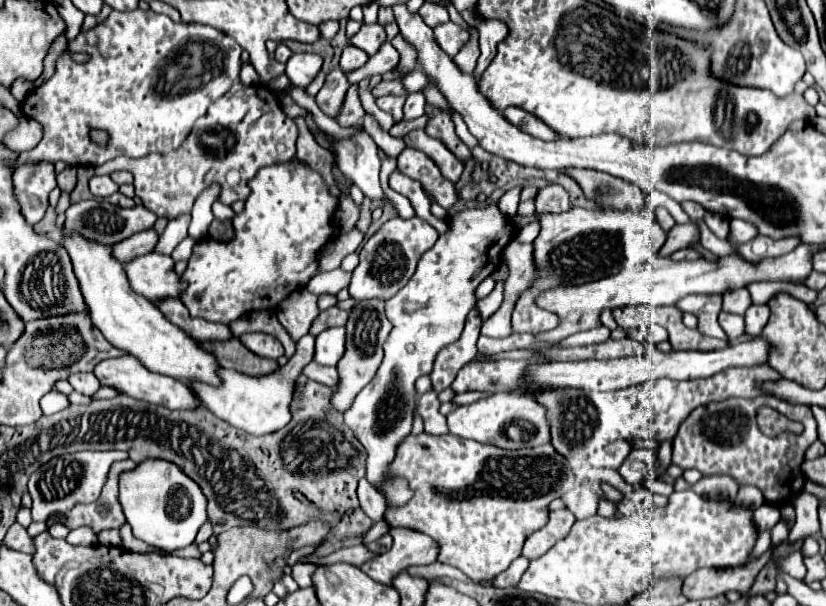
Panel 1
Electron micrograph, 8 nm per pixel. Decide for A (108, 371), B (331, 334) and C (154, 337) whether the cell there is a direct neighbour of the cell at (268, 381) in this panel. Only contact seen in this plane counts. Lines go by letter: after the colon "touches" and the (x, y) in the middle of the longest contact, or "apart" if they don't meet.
A: touches (195, 395)
B: touches (314, 348)
C: touches (208, 383)

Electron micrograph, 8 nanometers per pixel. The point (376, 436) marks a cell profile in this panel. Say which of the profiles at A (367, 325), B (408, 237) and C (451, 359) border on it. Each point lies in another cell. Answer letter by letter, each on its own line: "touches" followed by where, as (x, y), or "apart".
A: touches (381, 360)
B: touches (415, 268)
C: touches (451, 342)

